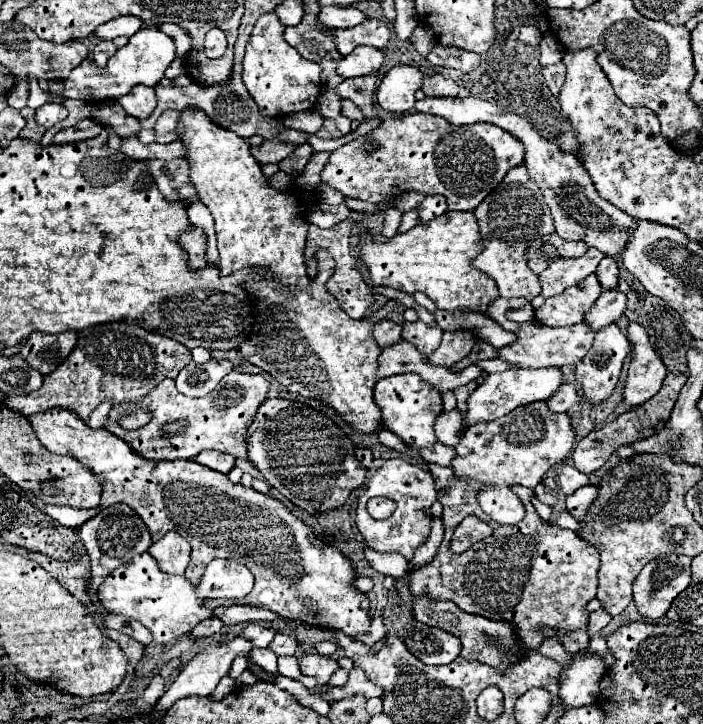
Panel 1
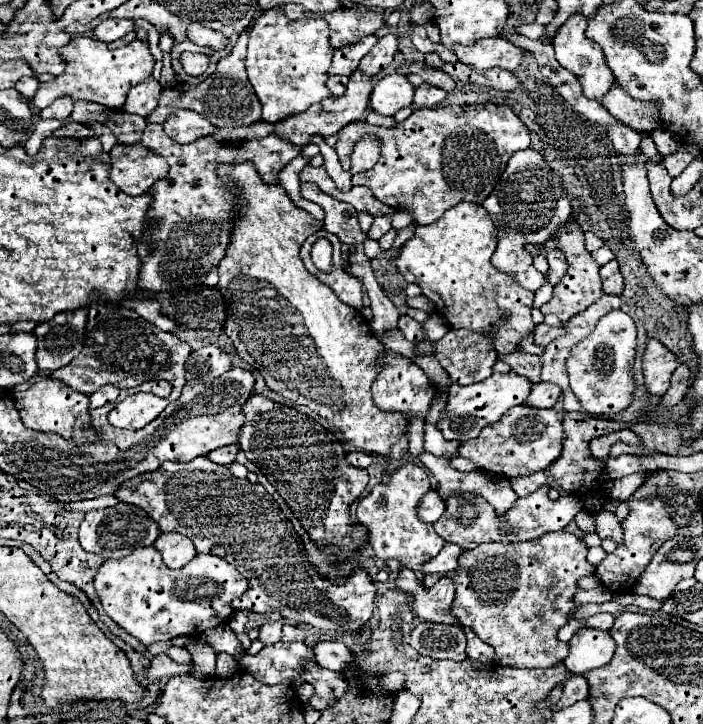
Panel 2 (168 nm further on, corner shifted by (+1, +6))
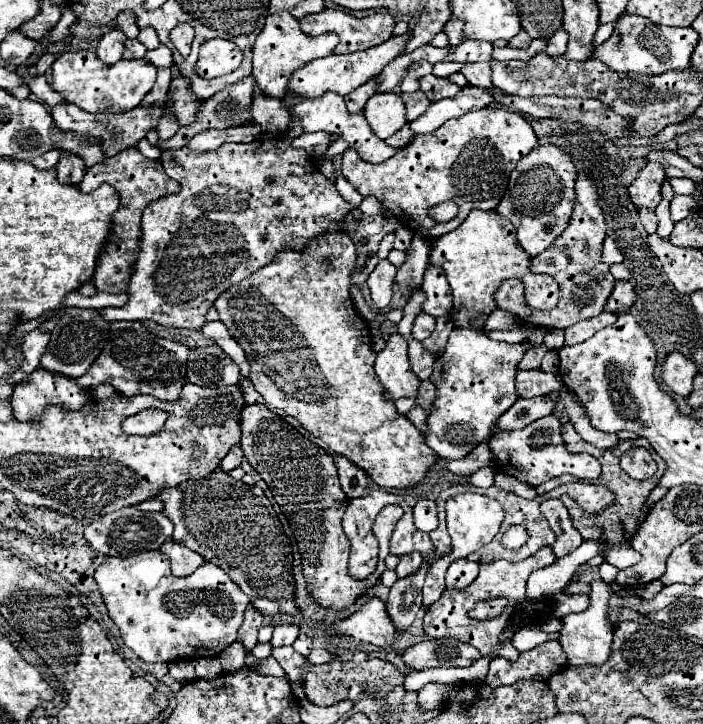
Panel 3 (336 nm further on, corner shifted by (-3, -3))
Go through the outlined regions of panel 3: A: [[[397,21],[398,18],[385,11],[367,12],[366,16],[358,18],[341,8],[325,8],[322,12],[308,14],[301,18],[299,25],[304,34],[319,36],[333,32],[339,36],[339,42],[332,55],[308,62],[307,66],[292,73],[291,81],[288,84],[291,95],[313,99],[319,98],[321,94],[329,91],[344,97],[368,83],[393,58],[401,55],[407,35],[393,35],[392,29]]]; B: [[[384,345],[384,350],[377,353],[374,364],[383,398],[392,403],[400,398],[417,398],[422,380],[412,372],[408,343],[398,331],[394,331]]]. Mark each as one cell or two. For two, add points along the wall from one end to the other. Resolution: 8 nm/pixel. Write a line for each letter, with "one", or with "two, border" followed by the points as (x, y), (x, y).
A: two, border (392, 34), (382, 43), (372, 45), (366, 49), (345, 54), (333, 53)
B: one

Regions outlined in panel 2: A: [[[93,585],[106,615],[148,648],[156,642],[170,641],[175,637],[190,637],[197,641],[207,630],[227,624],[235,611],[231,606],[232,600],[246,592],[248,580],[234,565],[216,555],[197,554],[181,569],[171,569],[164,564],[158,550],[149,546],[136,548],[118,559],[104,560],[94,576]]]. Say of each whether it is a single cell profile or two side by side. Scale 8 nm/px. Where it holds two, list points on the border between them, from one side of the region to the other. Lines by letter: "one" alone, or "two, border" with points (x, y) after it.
A: one

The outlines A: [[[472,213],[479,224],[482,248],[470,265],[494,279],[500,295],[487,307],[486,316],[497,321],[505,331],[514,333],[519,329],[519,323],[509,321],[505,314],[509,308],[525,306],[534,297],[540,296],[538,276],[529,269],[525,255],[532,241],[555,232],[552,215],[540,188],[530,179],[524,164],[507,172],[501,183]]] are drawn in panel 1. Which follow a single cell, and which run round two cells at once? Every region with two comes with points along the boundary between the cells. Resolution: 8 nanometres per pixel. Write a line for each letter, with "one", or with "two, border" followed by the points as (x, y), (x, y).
A: two, border (500, 296), (505, 298), (523, 296), (528, 301)

